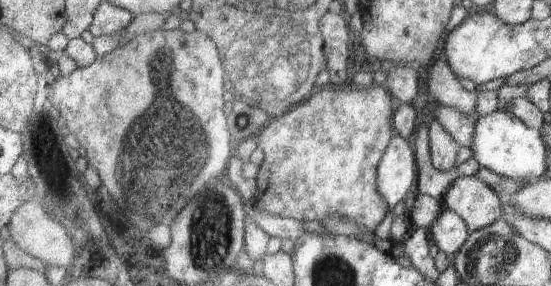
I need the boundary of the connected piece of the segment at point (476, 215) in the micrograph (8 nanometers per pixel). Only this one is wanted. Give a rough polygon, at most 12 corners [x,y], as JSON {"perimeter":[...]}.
{"perimeter":[[459,176],[443,199],[470,233],[499,220],[500,195]]}

